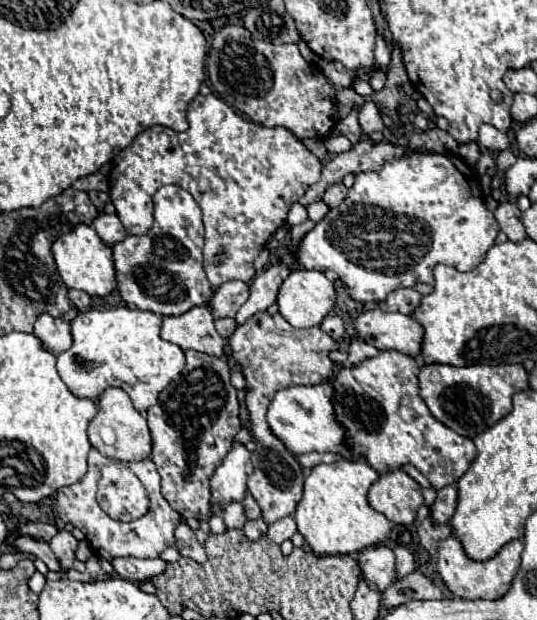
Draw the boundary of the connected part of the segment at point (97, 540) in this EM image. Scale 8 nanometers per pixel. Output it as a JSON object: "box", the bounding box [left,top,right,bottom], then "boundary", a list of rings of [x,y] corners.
{"box":[54,448,182,560],"boundary":[[[92,448],[88,454],[88,472],[86,476],[72,484],[72,486],[62,486],[56,492],[54,498],[54,508],[58,512],[58,516],[62,518],[62,522],[72,522],[76,528],[80,528],[92,550],[104,558],[104,560],[114,560],[118,556],[134,556],[134,558],[158,558],[158,554],[162,550],[166,550],[168,546],[174,546],[174,530],[176,526],[182,522],[180,514],[176,510],[172,510],[172,506],[164,500],[164,496],[160,494],[160,474],[156,472],[156,466],[152,460],[142,460],[142,462],[134,462],[134,474],[140,478],[140,482],[144,484],[144,488],[148,490],[150,496],[150,510],[132,522],[116,522],[112,520],[108,514],[104,514],[104,510],[96,504],[96,482],[100,480],[100,464],[104,464],[104,456]]]}

